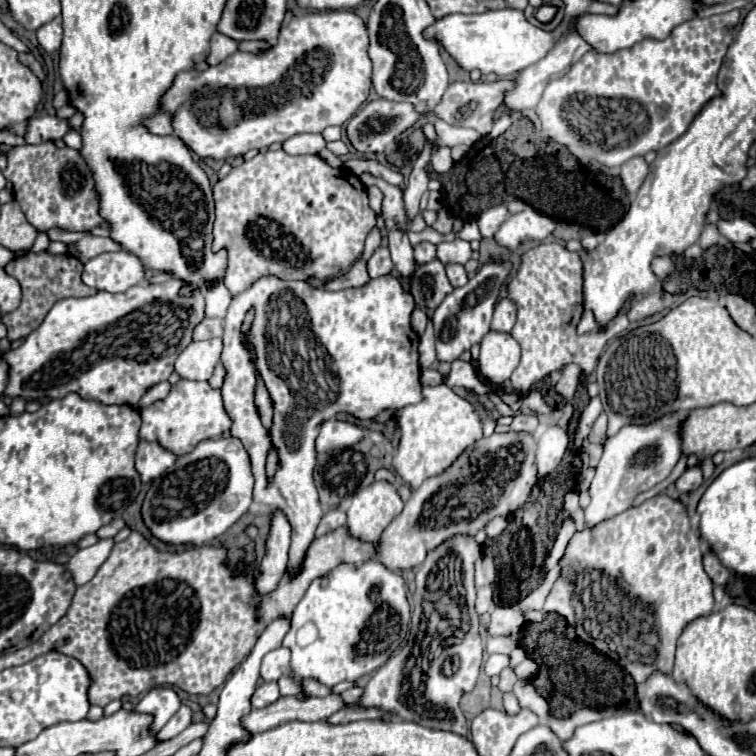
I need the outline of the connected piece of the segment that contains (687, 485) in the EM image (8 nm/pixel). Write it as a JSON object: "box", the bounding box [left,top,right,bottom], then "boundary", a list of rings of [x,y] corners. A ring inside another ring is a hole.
{"box":[676,466,704,498],"boundary":[[[690,466],[690,468],[686,468],[684,474],[676,480],[676,488],[678,488],[678,492],[680,492],[682,498],[684,498],[684,494],[696,490],[696,488],[702,484],[702,480],[704,480],[704,478],[702,478],[702,468],[700,468],[700,466]]]}

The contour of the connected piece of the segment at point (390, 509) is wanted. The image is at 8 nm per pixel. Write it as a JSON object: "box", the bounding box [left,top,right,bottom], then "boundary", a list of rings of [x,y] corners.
{"box":[346,480,404,540],"boundary":[[[388,480],[372,482],[354,496],[348,508],[346,526],[360,540],[378,540],[386,526],[402,512],[404,502],[396,484]]]}

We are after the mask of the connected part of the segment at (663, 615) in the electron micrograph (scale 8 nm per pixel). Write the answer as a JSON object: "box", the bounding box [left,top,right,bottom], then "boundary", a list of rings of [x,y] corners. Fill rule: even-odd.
{"box":[544,494,714,682],"boundary":[[[658,494],[654,498],[648,498],[646,502],[642,502],[640,506],[632,506],[630,510],[624,510],[622,514],[608,518],[606,522],[600,522],[598,526],[592,528],[582,528],[578,532],[574,532],[574,536],[570,538],[564,556],[560,558],[560,578],[554,582],[546,602],[544,602],[544,612],[556,612],[562,614],[568,624],[572,624],[576,628],[578,638],[582,638],[584,642],[592,644],[594,648],[598,648],[600,652],[604,652],[606,656],[610,656],[614,662],[618,662],[636,682],[644,682],[654,670],[662,670],[666,674],[670,674],[672,664],[674,664],[674,650],[676,650],[676,640],[680,636],[680,632],[684,630],[684,626],[688,622],[692,622],[698,616],[706,616],[712,612],[714,608],[714,596],[712,596],[712,580],[704,570],[702,564],[702,546],[700,546],[700,534],[692,528],[690,518],[688,518],[688,508],[686,502],[682,502],[680,498],[672,498],[666,494]]]}

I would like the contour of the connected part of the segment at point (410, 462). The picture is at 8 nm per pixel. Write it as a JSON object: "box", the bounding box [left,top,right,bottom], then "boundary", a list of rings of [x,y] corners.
{"box":[394,382,482,488],"boundary":[[[446,382],[438,386],[424,386],[424,400],[420,404],[404,406],[398,412],[400,446],[394,456],[396,474],[418,488],[426,478],[442,474],[472,442],[482,438],[482,422],[478,408],[464,396],[456,394]]]}

